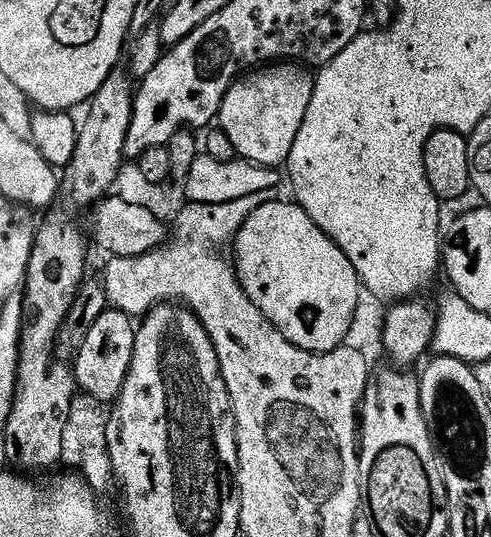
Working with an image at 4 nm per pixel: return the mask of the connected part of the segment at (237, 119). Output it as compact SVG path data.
M266 63L258 68L250 71L255 73L247 77L239 76L226 92L220 122L223 131L234 140L239 158L259 165L282 167L289 162L296 131L300 131L304 115L308 115L315 74L298 63Z

